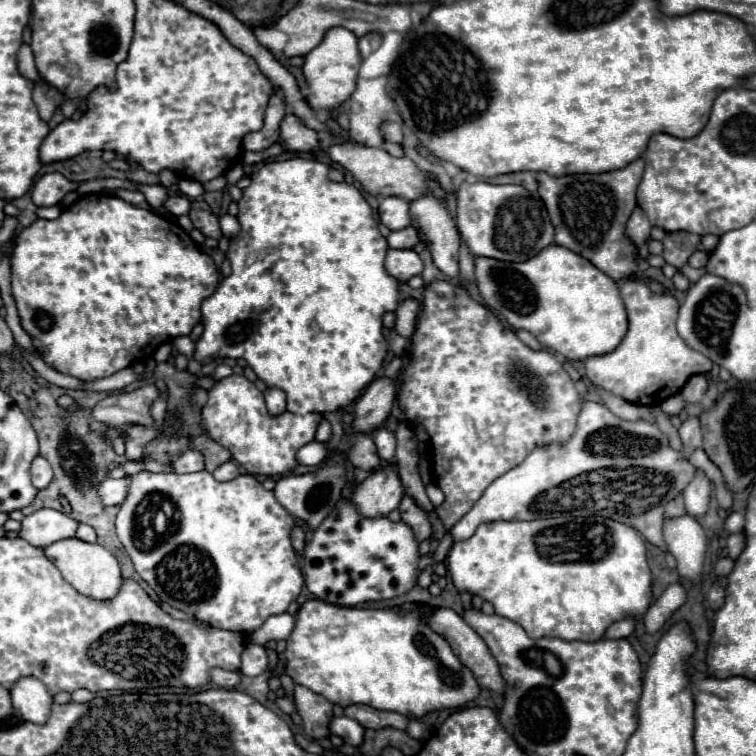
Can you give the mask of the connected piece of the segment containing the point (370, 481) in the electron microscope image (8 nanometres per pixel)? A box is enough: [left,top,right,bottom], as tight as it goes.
[352,467,404,519]

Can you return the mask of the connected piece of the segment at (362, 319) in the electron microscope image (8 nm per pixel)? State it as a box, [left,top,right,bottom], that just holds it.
[194,157,398,415]

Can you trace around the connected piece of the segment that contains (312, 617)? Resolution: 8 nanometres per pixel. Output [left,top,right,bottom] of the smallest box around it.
[278,599,480,719]

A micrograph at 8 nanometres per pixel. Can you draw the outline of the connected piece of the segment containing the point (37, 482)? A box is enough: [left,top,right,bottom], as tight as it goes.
[30,457,52,489]

